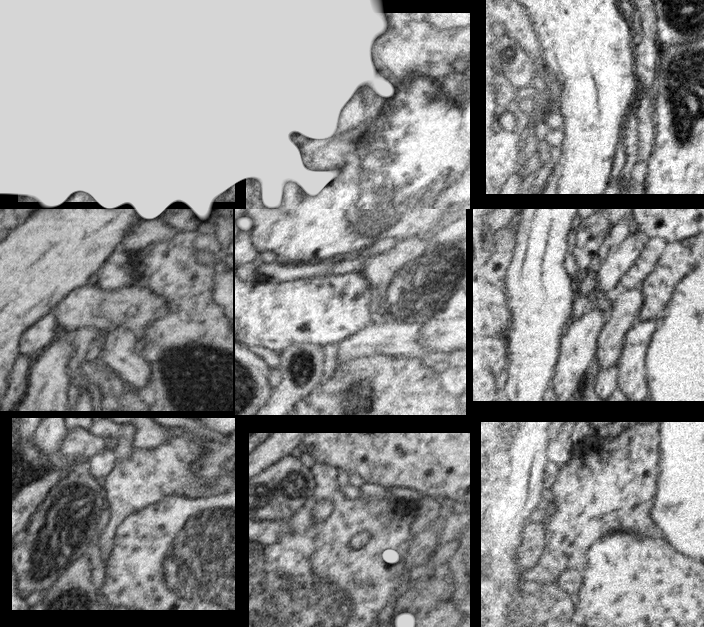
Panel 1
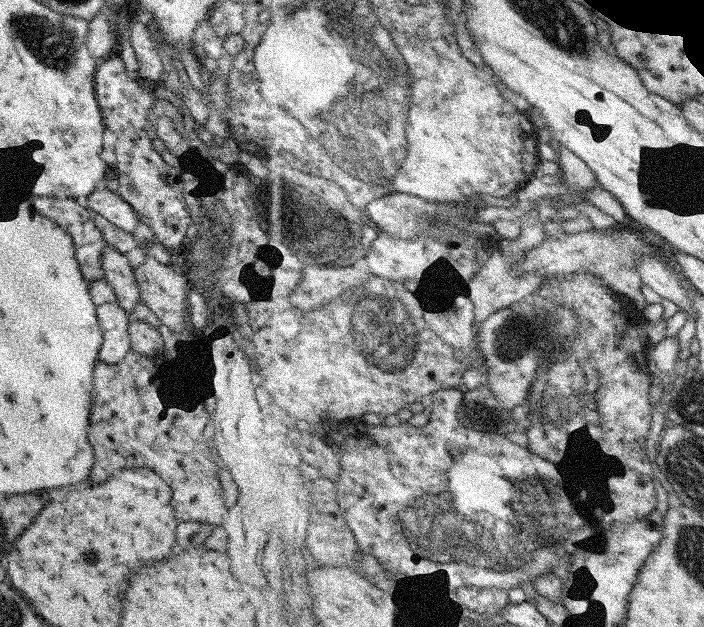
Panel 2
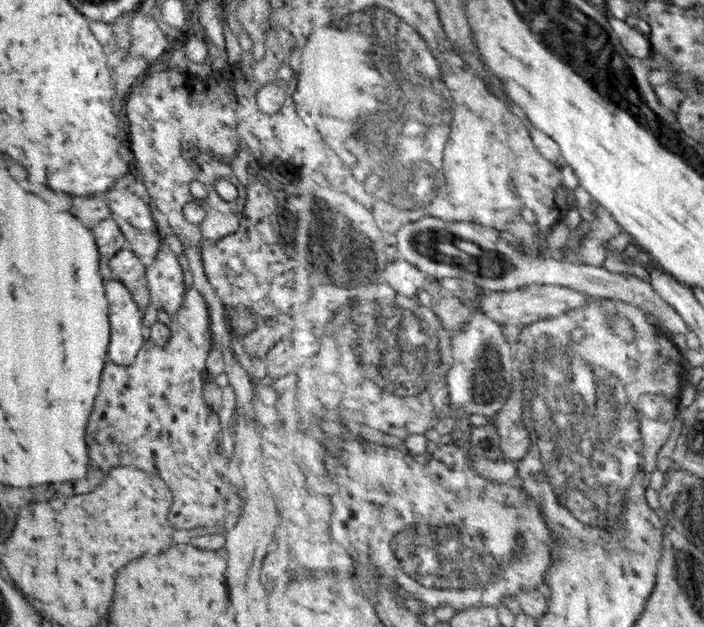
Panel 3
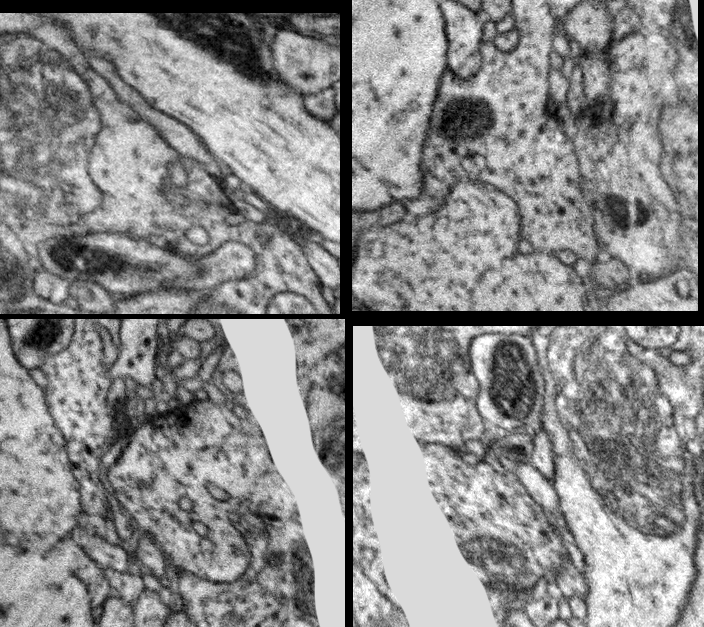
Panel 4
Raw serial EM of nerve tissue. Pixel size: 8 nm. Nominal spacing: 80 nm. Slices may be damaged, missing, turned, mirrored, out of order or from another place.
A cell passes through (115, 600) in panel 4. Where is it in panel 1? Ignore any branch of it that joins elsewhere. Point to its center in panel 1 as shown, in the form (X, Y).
(625, 315)

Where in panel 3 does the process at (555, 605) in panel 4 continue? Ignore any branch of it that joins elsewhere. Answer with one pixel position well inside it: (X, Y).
(476, 622)

